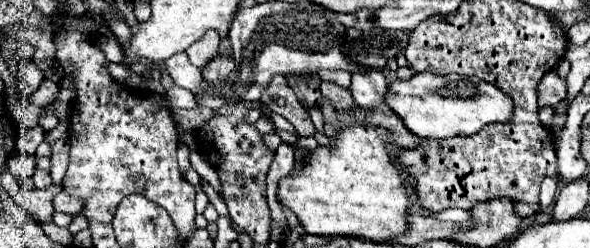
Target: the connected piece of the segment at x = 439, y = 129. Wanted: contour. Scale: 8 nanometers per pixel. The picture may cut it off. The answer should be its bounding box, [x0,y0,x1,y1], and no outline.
[385,73,513,139]

